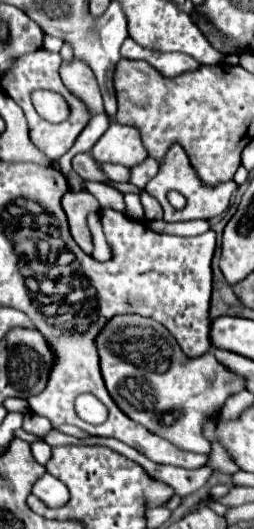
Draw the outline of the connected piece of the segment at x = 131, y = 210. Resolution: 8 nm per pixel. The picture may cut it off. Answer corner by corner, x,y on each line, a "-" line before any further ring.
124,193
124,199
126,199
128,217
132,217
132,219
144,217
144,213
142,213
142,203
140,203
140,197
138,197
136,193

